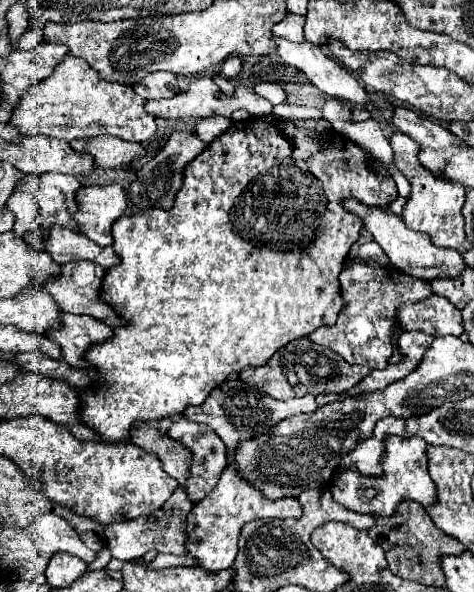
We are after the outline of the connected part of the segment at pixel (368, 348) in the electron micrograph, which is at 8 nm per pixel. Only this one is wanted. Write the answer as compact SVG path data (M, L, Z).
M353 263L345 267L339 275L341 295L343 295L343 311L339 319L331 327L321 327L307 335L317 345L323 345L335 353L339 353L347 363L367 365L369 369L385 369L393 351L391 331L395 331L395 311L403 303L417 303L431 295L431 285L427 281L411 279L411 275L403 275L395 271L395 267L371 267L365 263Z

